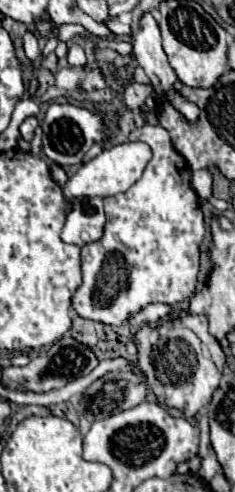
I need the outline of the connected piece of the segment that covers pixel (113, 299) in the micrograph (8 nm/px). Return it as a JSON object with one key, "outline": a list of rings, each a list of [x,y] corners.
{"outline":[[[146,124],[132,130],[130,140],[146,142],[154,156],[142,178],[128,192],[104,198],[104,236],[98,242],[86,244],[82,248],[82,286],[72,296],[72,308],[82,318],[112,326],[130,324],[130,318],[148,304],[178,304],[190,300],[196,292],[200,272],[200,244],[206,234],[202,204],[190,184],[192,172],[186,160],[172,146],[170,134],[162,126]]]}

